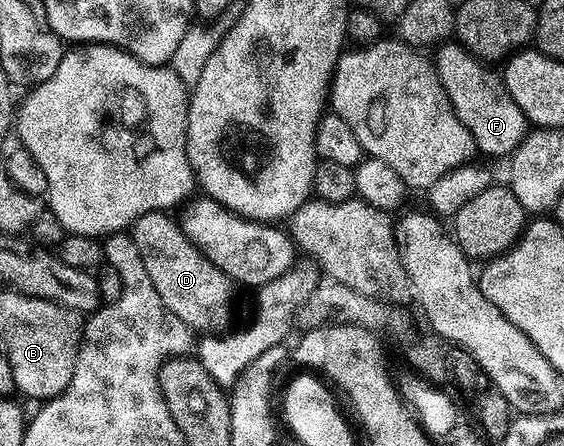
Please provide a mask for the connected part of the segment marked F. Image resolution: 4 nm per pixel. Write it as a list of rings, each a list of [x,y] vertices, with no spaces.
[[[444,43],[435,50],[434,64],[436,74],[446,91],[456,117],[470,131],[477,150],[492,157],[507,158],[516,150],[530,132],[530,123],[524,112],[514,103],[506,91],[503,80],[491,73],[485,62],[471,56],[459,43]]]

